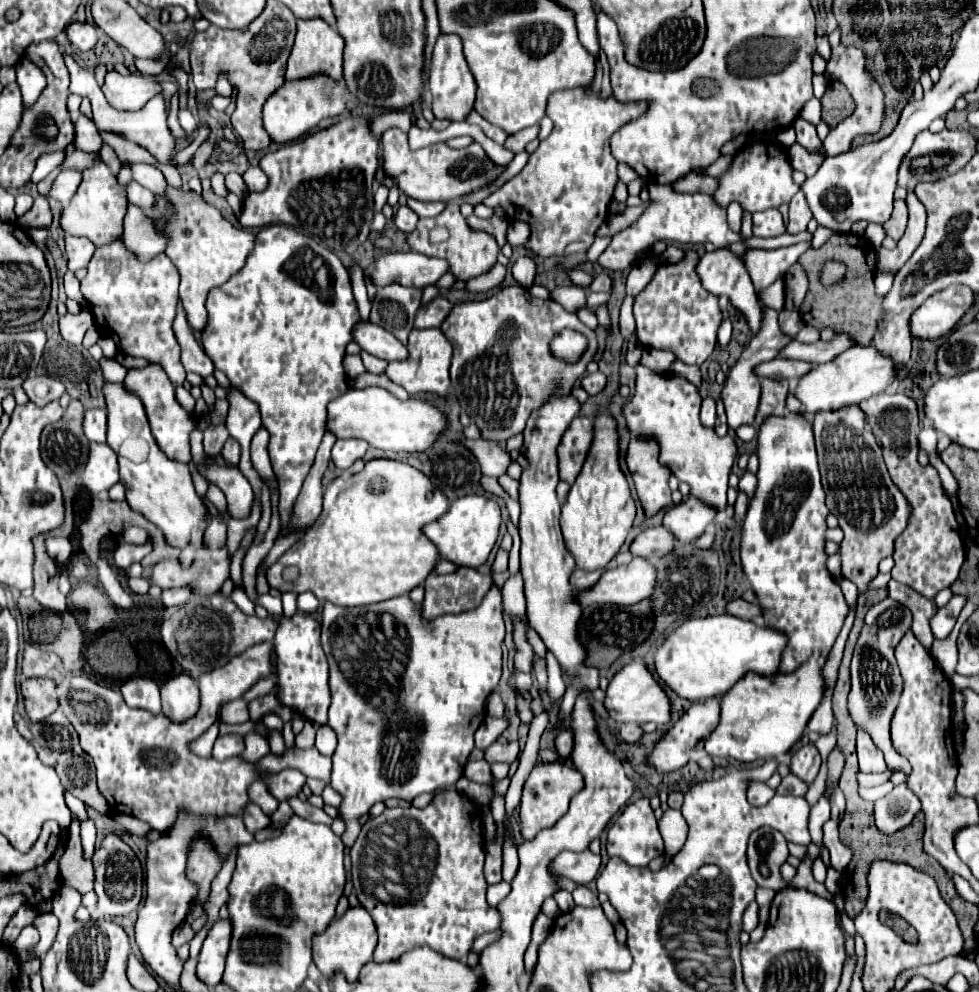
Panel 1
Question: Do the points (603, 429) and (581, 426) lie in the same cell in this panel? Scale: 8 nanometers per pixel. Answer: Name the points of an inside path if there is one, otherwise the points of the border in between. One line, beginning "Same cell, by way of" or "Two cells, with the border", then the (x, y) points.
Two cells, with the border (571, 485), (576, 481), (578, 474), (580, 474), (585, 459), (587, 458), (588, 452), (590, 451), (594, 433), (593, 420)

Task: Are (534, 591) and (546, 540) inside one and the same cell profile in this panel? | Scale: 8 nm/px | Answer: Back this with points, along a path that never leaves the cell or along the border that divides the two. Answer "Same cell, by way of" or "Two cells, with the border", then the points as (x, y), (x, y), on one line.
Same cell, by way of (542, 566)

